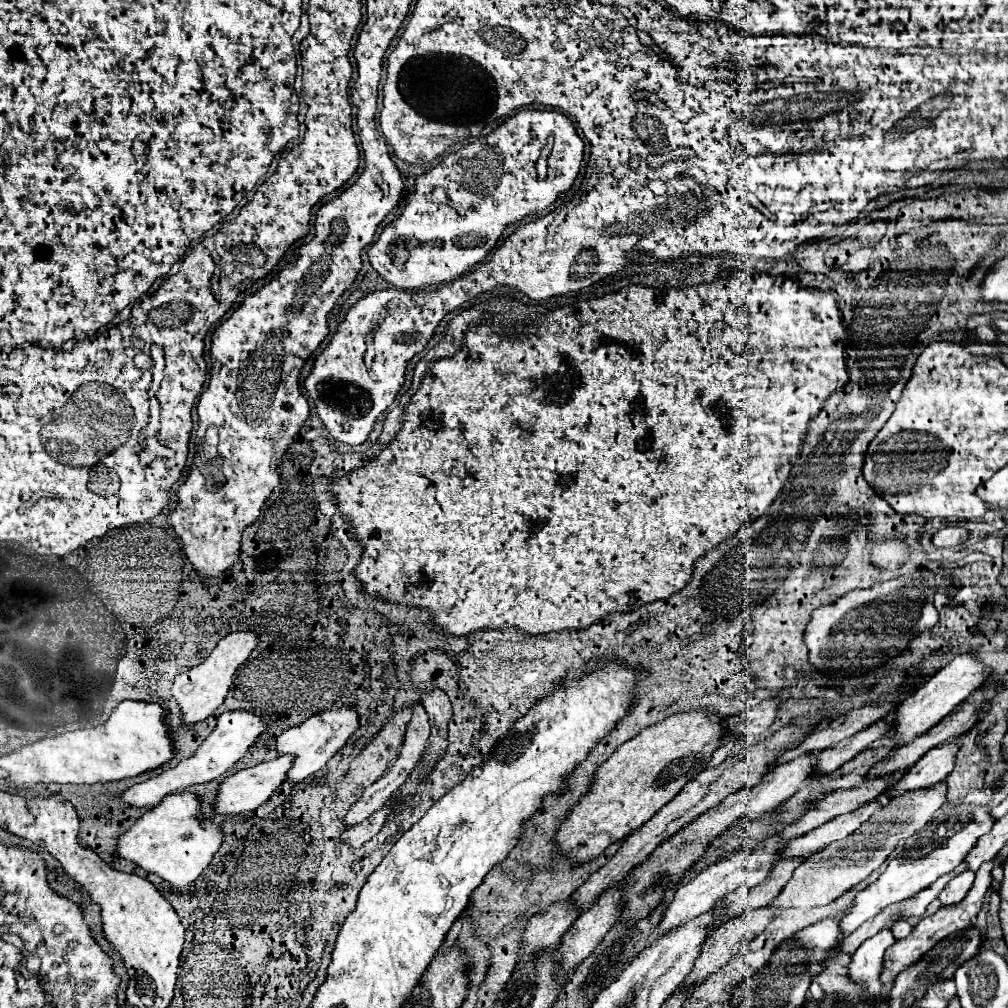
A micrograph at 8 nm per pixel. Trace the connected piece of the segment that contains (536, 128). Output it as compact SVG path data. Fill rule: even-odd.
M519 110L511 118L507 118L495 132L477 138L475 142L467 144L455 154L449 154L441 164L437 164L427 174L417 178L417 188L409 196L403 214L389 226L389 230L383 230L379 240L371 246L369 262L389 284L401 290L423 290L447 284L455 280L459 274L463 274L467 268L483 262L485 256L495 248L497 240L501 238L503 230L509 224L515 224L525 216L545 210L561 194L565 194L573 186L579 174L581 160L583 160L583 140L577 136L567 116L555 110L545 110L545 112ZM549 136L555 138L553 148L547 156L549 170L547 176L539 180L535 164ZM435 188L445 190L445 198L439 200L439 204L433 198Z

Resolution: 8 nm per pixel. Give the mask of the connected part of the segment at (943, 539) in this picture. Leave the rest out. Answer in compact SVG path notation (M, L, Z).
M945 526L933 536L933 544L937 548L951 548L963 544L967 540L967 530L963 526Z

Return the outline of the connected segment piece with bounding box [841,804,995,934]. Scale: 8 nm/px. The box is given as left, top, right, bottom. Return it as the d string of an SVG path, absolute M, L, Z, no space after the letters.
M947 804L943 806L935 818L925 826L921 832L907 838L903 850L889 862L887 870L879 876L875 884L869 884L865 890L861 890L849 908L849 912L841 920L841 930L845 934L855 932L865 920L873 918L881 910L885 910L889 904L905 900L923 888L927 888L931 882L935 882L939 876L951 872L955 866L959 866L967 854L975 848L977 840L983 834L989 834L995 824L995 818L977 804Z

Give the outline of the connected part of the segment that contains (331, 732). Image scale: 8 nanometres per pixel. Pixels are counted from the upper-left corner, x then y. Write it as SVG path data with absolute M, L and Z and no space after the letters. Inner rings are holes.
M341 706L341 708L333 708L333 710L325 710L319 712L315 716L311 716L309 720L305 720L303 724L285 730L281 736L277 736L277 752L279 754L293 754L295 762L293 768L287 772L287 780L299 782L305 780L307 776L315 774L319 768L323 768L331 756L335 756L351 738L351 734L359 728L359 714L355 710L355 706Z

